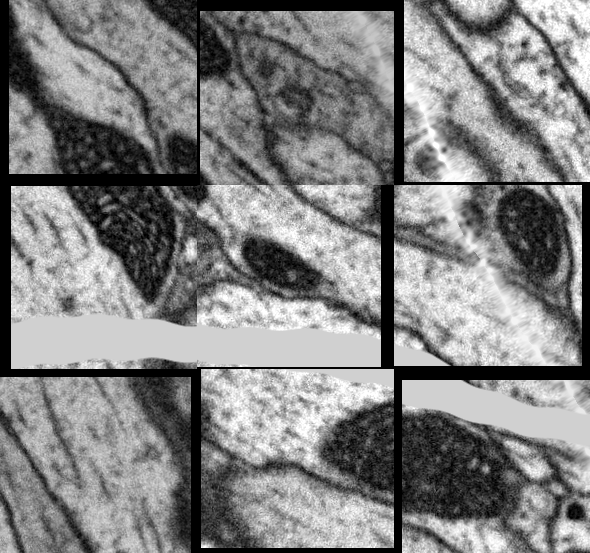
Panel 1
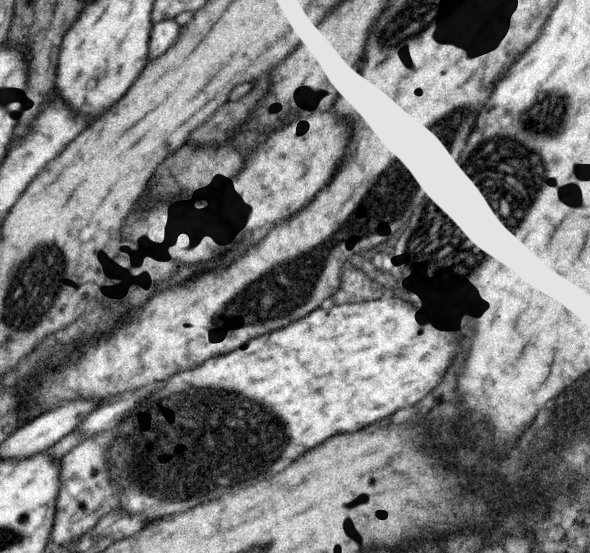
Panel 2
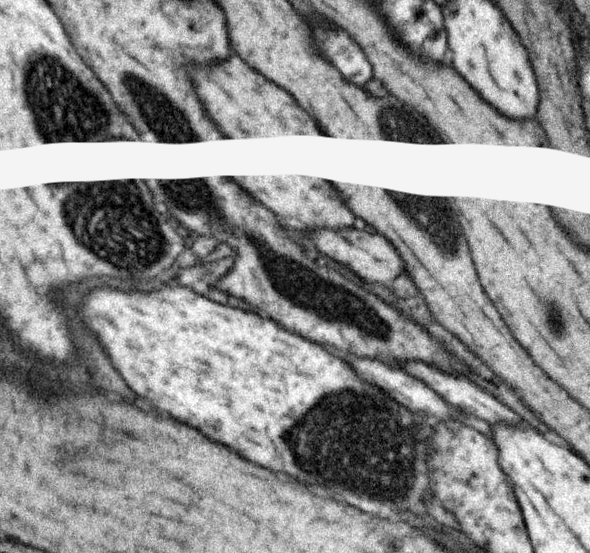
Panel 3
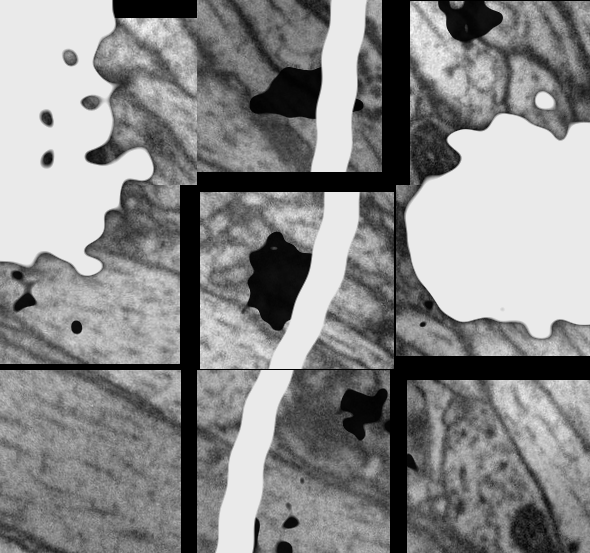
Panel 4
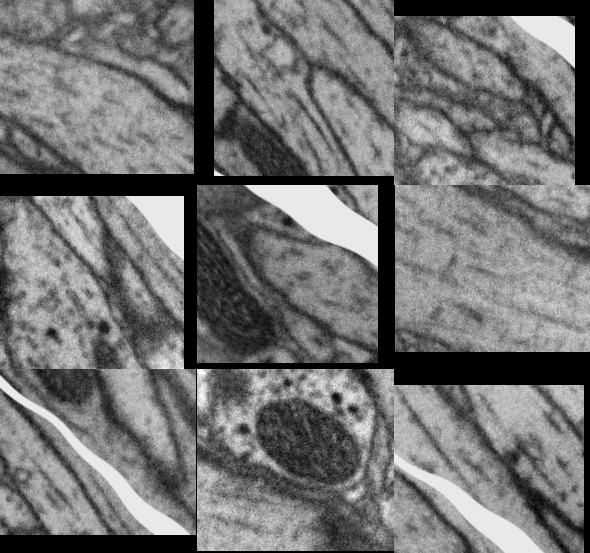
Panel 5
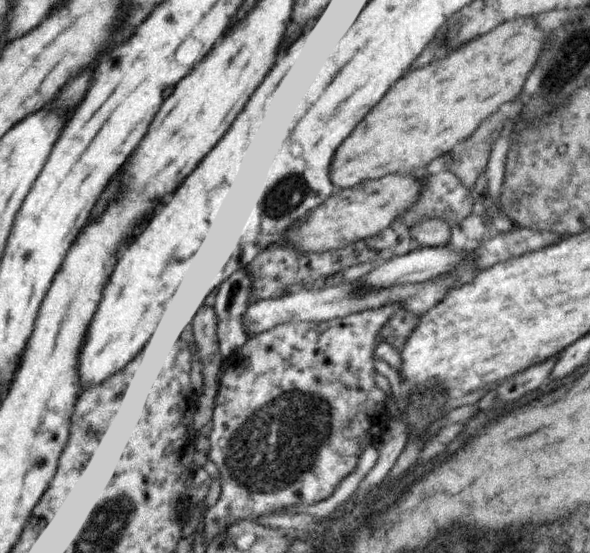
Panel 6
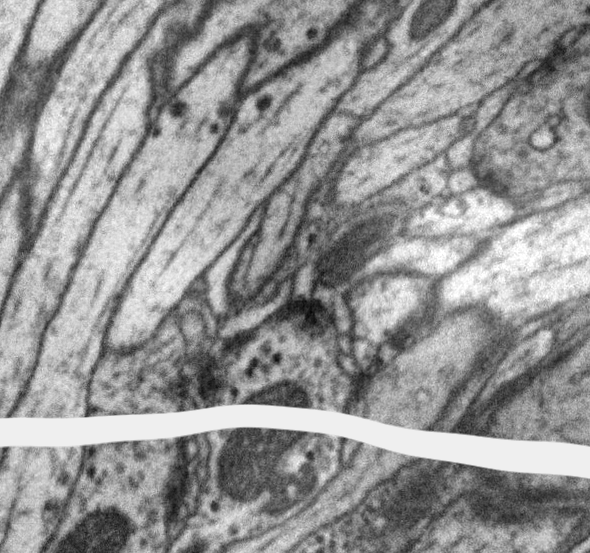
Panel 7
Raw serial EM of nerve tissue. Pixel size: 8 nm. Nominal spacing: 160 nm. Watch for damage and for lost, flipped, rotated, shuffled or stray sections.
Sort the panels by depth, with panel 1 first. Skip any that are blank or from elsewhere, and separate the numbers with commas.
1, 2, 3, 4, 5, 6, 7

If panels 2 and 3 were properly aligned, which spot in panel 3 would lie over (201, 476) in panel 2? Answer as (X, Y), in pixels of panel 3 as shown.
(375, 487)

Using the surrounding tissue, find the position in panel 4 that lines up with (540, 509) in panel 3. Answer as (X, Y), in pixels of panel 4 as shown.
(559, 509)

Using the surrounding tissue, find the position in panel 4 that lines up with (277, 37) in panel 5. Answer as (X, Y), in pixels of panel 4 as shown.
(493, 52)

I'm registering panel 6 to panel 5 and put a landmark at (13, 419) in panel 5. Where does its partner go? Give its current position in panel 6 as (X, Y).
(164, 242)

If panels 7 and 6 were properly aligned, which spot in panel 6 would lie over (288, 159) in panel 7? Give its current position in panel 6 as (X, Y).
(299, 186)

